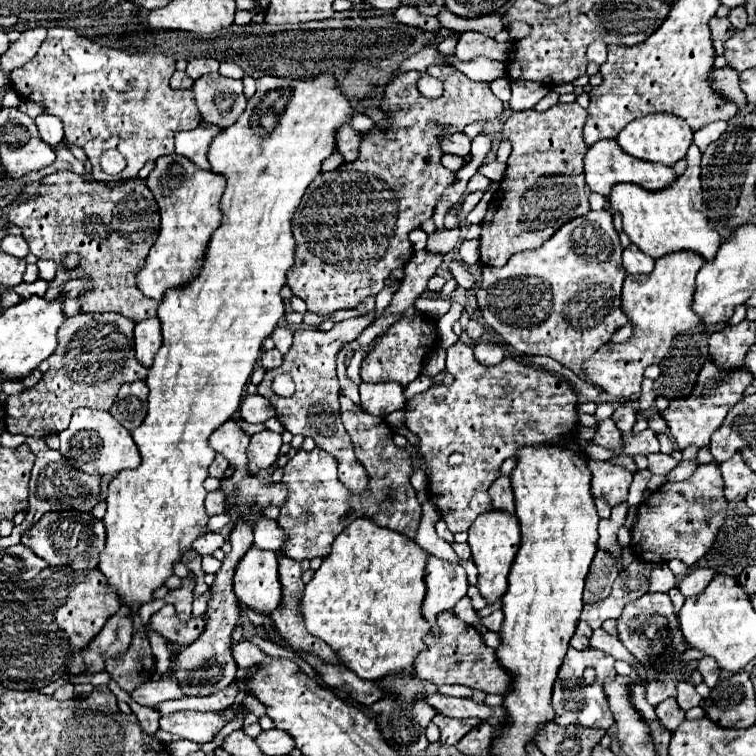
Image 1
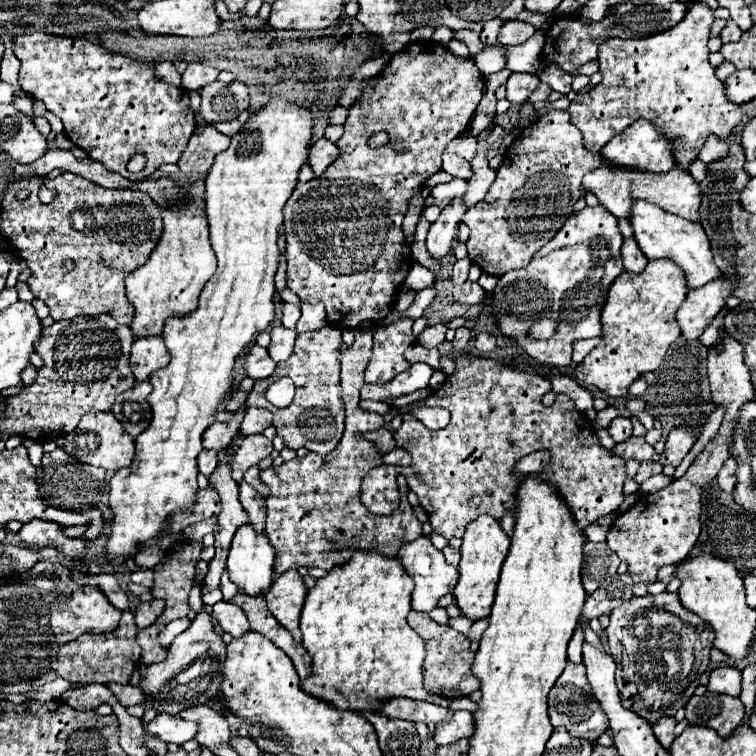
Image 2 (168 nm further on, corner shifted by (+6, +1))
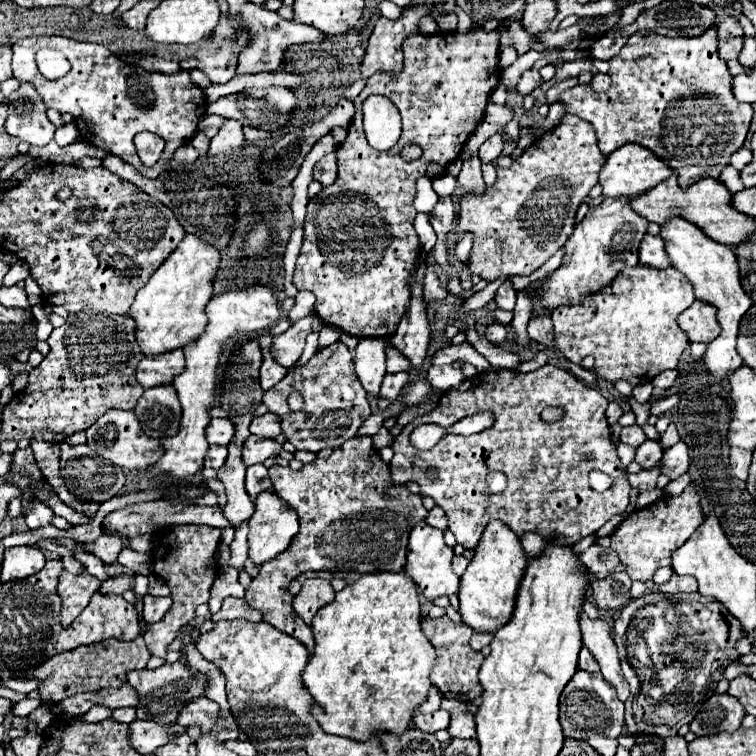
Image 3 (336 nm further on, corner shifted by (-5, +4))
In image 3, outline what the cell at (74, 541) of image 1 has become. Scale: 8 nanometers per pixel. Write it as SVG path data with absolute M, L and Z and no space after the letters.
M36 501L30 503L28 513L26 513L26 525L28 525L30 529L46 527L46 525L52 523L52 519L54 519L52 509L48 509L46 505L40 505L40 503L36 503Z

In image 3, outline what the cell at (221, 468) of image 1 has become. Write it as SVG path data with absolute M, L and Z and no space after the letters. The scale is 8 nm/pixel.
M212 445L212 447L210 447L210 451L208 451L208 455L206 455L204 465L206 465L206 467L212 467L212 469L220 469L220 467L224 465L224 461L226 461L226 455L228 455L226 447Z

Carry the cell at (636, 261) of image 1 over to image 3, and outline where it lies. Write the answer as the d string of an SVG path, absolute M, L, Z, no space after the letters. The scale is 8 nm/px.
M646 235L640 243L640 263L656 269L670 267L670 261L664 253L664 241L656 235Z

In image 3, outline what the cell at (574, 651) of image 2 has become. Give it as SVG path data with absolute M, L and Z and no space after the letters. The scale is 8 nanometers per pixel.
M582 647L582 651L580 651L578 667L580 667L580 669L584 669L584 671L598 671L598 663L594 661L594 657L590 655L590 651L588 651L586 647Z

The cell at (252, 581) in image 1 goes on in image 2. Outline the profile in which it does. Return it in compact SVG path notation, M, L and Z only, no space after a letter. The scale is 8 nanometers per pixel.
M251 524L241 526L231 542L227 568L231 580L247 594L257 596L273 582L273 558L275 550L269 538L255 534Z

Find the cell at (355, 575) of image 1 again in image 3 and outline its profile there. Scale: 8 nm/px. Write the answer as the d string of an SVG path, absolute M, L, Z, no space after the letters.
M402 571L400 573L368 573L368 575L362 575L358 581L354 581L352 585L344 587L342 591L336 593L334 601L326 603L318 613L316 617L312 619L312 633L314 633L314 641L316 641L316 647L314 647L314 653L308 661L308 667L302 671L302 681L304 685L308 687L308 691L312 693L314 701L316 701L316 709L314 715L316 719L320 721L322 729L326 729L326 733L332 733L332 735L342 735L342 737L348 737L348 739L368 739L370 733L380 733L380 731L392 731L392 733L402 733L404 729L410 727L410 719L412 719L412 713L414 709L426 701L426 695L428 695L428 689L432 687L430 683L430 673L436 665L436 649L430 645L430 641L424 637L422 629L420 629L420 601L418 601L418 587L416 583L404 575Z

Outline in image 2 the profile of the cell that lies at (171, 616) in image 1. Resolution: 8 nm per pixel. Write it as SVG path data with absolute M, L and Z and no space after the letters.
M151 600L151 602L141 602L137 606L137 612L135 612L135 624L137 628L147 628L151 626L159 616L161 612L165 610L165 602L163 600Z

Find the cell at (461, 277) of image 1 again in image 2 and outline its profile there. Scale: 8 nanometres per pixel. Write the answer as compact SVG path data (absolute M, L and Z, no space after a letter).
M467 280L461 286L453 286L453 298L459 304L483 304L487 294L485 294L485 290L477 282Z

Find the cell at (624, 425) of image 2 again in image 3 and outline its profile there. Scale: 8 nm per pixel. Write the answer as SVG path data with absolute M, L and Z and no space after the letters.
M630 425L630 427L622 427L620 441L622 441L622 443L628 443L628 445L632 445L632 447L638 447L640 443L646 441L646 435L644 435L644 431L642 431L638 425Z

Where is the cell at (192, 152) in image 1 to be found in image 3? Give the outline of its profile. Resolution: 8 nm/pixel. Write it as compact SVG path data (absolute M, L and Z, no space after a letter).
M226 121L218 135L210 141L210 149L208 149L208 157L216 157L222 153L230 153L234 149L238 149L244 143L244 133L242 133L242 123L240 121Z

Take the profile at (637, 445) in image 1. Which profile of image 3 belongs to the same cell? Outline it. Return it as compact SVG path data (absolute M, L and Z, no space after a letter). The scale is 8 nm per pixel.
M646 439L638 449L636 449L636 461L644 467L650 469L652 465L656 465L662 459L662 447L658 441Z

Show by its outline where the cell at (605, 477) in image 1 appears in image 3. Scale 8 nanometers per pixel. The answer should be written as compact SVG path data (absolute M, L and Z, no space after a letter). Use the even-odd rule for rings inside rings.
M546 365L546 367L542 367L542 369L538 369L538 371L532 371L532 373L520 373L520 371L510 371L510 369L508 369L508 371L506 371L506 369L500 369L500 371L492 371L492 373L478 373L478 375L472 377L472 379L464 379L460 389L444 391L444 393L440 395L440 403L438 403L438 407L436 407L434 411L430 411L428 415L416 417L414 421L410 421L410 423L402 429L402 433L400 433L400 435L394 439L394 443L392 443L394 457L392 457L392 461L390 461L390 479L388 479L388 481L392 481L392 485L404 485L404 483L408 483L408 481L416 481L416 483L420 485L420 489L422 489L422 495L432 497L432 499L436 501L436 505L444 509L446 521L448 521L448 529L454 533L456 541L458 541L462 547L466 547L466 549L474 549L474 547L478 545L480 535L482 535L482 531L484 531L484 525L488 525L488 521L492 521L492 519L500 519L502 523L506 523L518 537L520 537L524 531L532 531L532 533L538 533L538 535L542 535L542 537L546 537L546 539L552 539L552 537L554 537L554 539L558 539L558 543L568 543L568 545L570 545L570 543L578 543L582 537L586 537L586 535L598 531L612 515L624 513L626 507L628 507L628 503L630 503L630 491L632 491L632 487L630 487L630 483L628 483L628 475L626 475L626 471L622 469L622 463L620 463L620 459L618 459L618 455L616 455L616 447L614 447L612 437L610 437L610 427L608 427L608 421L606 421L606 415L604 415L604 413L606 413L606 405L608 405L608 399L604 399L604 397L600 395L598 389L586 385L584 381L576 379L574 375L570 375L568 371L564 371L564 369L556 367L556 365ZM550 405L560 405L560 407L564 407L564 417L562 417L560 421L556 421L556 423L544 423L544 421L540 419L540 413L542 413L546 407L550 407ZM476 413L490 413L490 415L494 417L492 427L488 427L488 429L484 429L484 431L480 431L480 433L476 433L476 435L468 435L468 437L460 437L460 435L446 433L446 435L442 437L442 441L440 441L434 449L428 449L428 451L418 451L418 449L412 447L410 441L408 441L412 429L418 427L418 425L422 425L422 423L454 425L456 421L460 421L460 419L464 419L464 417L470 417L470 415L476 415ZM426 467L434 467L434 469L438 471L438 479L436 479L436 481L426 479L426 475L424 475L424 473L426 473ZM590 469L600 469L600 471L608 473L608 475L614 479L612 487L610 487L606 493L596 493L596 491L590 489L590 485L588 485L588 471L590 471ZM492 471L502 471L502 473L506 473L506 477L508 477L508 487L506 487L502 493L496 493L496 495L490 493L490 491L488 491L488 485L486 485L486 475L492 473Z

